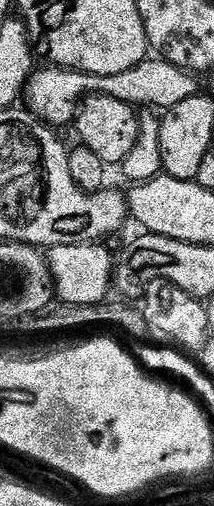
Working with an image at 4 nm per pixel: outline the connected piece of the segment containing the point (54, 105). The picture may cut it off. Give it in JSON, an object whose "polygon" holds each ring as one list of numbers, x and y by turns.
{"polygon":[[159,56,149,57,142,64,130,68,130,72,122,72,118,76,99,78,96,74,83,74,81,70,61,70,59,68,37,69,28,79,23,91,23,101,27,109,39,121,61,128,73,121,78,113,81,101,89,94,105,94,114,96,114,100,122,100,137,108,157,106,160,112,174,108,174,104,182,104,182,100,197,97,197,75,191,70,183,70,174,64,165,62]]}

